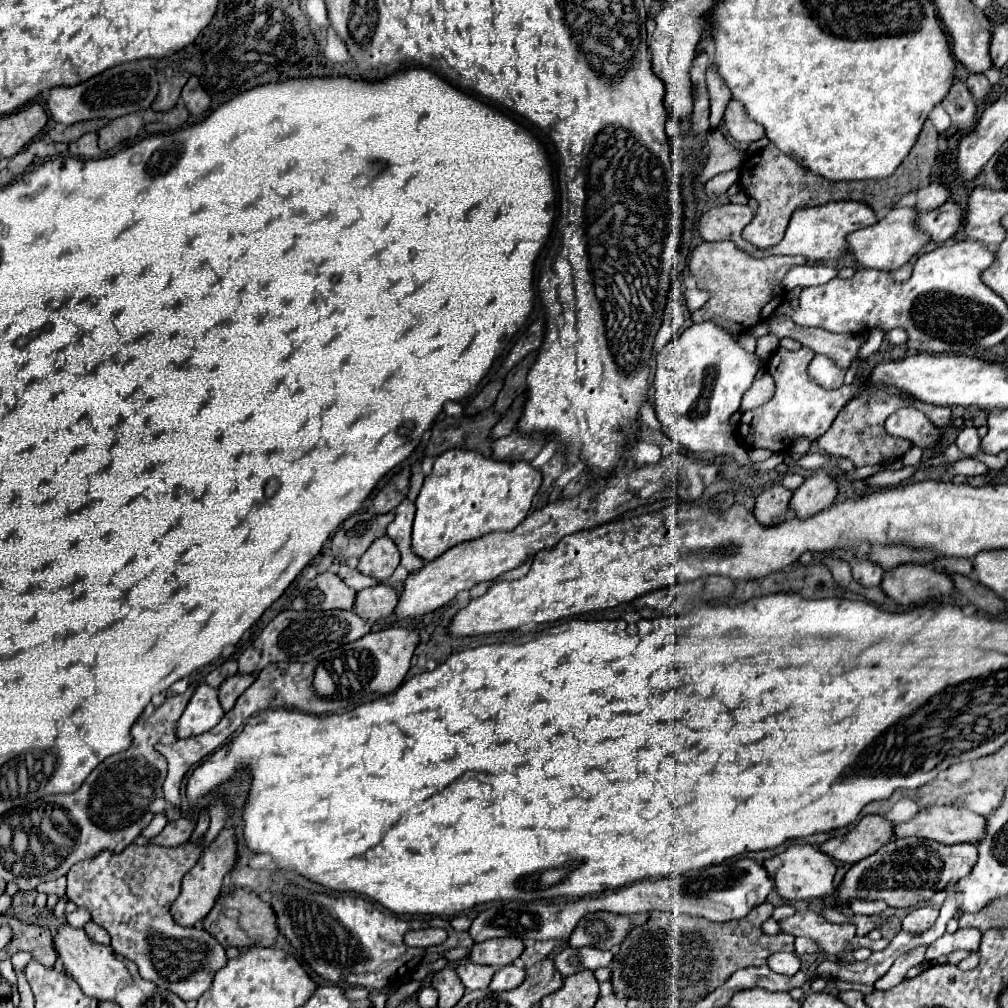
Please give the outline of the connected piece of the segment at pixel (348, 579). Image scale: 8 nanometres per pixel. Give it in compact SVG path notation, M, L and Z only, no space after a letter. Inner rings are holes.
M340 564L340 566L338 566L338 576L340 576L350 588L354 588L356 592L360 592L360 590L364 590L364 588L370 588L370 586L382 584L382 582L376 580L376 578L368 578L368 576L360 574L356 568L350 568L348 564Z

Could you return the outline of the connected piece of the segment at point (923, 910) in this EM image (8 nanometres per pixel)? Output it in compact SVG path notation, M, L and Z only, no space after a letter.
M920 906L916 910L912 910L904 922L902 922L902 930L908 930L908 932L924 932L928 930L938 918L938 910L932 908L932 906Z

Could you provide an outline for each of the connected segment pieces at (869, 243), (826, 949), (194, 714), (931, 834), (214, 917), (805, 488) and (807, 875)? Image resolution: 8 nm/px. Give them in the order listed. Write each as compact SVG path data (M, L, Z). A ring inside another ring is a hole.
M914 206L892 208L886 214L886 218L882 218L874 226L852 232L848 236L848 248L850 248L858 268L876 268L876 270L892 272L892 270L904 266L914 254L918 254L930 242L930 236L916 226L916 218L918 218L918 210Z
M810 910L796 912L794 916L788 916L778 922L784 934L792 936L806 936L818 942L824 954L840 954L844 952L844 946L856 936L856 924L844 922L844 924L832 924L824 920L820 914L814 914Z
M200 684L176 724L176 736L190 738L208 732L222 720L222 716L224 710L220 706L218 692L208 684Z
M962 806L922 808L912 820L894 826L894 838L916 836L940 844L978 842L984 838L986 818Z
M236 888L216 900L216 906L204 918L204 928L212 934L224 948L250 948L250 946L274 946L278 938L276 916L270 904L262 902L248 888Z
M818 470L806 476L804 484L798 490L794 490L794 496L790 500L790 510L800 518L808 518L828 508L834 502L836 494L838 494L836 478L830 472Z
M792 844L788 846L782 854L776 854L768 860L762 862L768 868L768 876L774 878L776 890L782 900L786 902L796 902L796 900L812 900L812 898L822 898L834 892L834 874L836 866L828 856L824 856L820 850L808 846L808 844Z

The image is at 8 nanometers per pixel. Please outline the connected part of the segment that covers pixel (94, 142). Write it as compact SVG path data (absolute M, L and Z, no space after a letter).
M86 132L82 138L70 144L70 154L74 156L88 156L88 158L98 158L98 134L96 132Z

